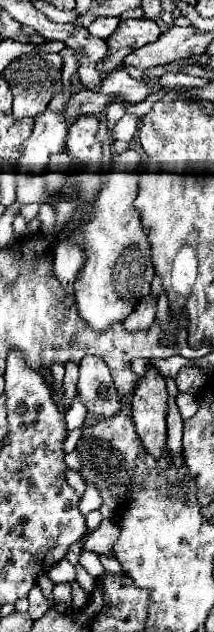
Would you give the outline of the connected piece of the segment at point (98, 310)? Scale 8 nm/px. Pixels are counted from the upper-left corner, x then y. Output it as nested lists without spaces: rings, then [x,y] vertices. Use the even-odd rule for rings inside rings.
[[[134,150],[116,154],[112,166],[117,172],[108,174],[108,180],[98,194],[94,218],[88,224],[74,224],[68,234],[70,240],[86,246],[88,260],[76,282],[76,304],[82,318],[94,330],[106,330],[112,324],[120,324],[134,310],[134,306],[150,294],[154,266],[150,262],[146,234],[138,222],[138,210],[134,208],[140,178],[140,174],[134,172],[140,170],[140,164],[142,156]]]

